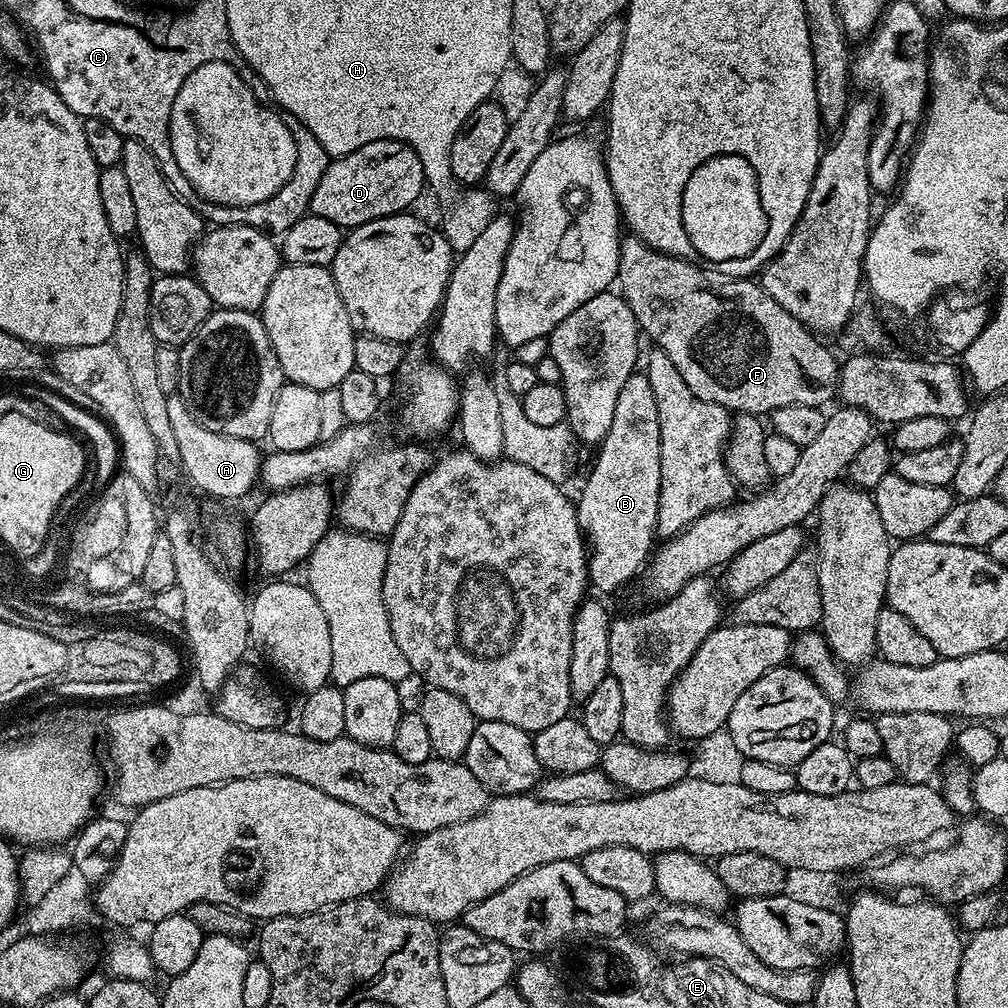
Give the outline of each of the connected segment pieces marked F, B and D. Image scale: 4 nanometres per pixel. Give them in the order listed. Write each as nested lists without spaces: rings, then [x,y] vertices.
[[[628,234],[620,242],[618,266],[619,295],[630,306],[641,333],[653,341],[678,366],[682,382],[711,404],[728,409],[729,413],[745,412],[763,417],[782,406],[806,406],[823,409],[838,396],[840,364],[836,356],[808,331],[808,327],[790,314],[752,278],[720,278],[706,268],[688,260],[654,250],[645,240]]]
[[[643,371],[633,372],[630,378],[622,385],[622,391],[618,394],[618,402],[614,405],[614,418],[610,422],[610,430],[606,438],[601,440],[598,445],[600,453],[596,456],[596,461],[592,464],[592,469],[588,472],[588,477],[584,480],[584,489],[580,492],[580,500],[575,501],[576,517],[580,523],[580,530],[586,537],[587,547],[590,549],[588,558],[588,579],[593,589],[597,588],[600,592],[616,592],[623,584],[628,584],[632,579],[641,575],[642,569],[650,559],[654,543],[657,539],[656,519],[658,518],[658,498],[660,497],[660,423],[658,422],[658,402],[654,398],[654,390],[650,386],[647,375]]]
[[[375,140],[366,142],[366,146],[350,154],[329,159],[322,174],[322,182],[318,182],[318,190],[314,190],[310,212],[318,218],[326,218],[327,221],[336,223],[343,230],[351,230],[378,218],[407,213],[411,209],[408,207],[423,192],[426,192],[426,181],[420,155],[414,154],[414,150],[405,140]]]

